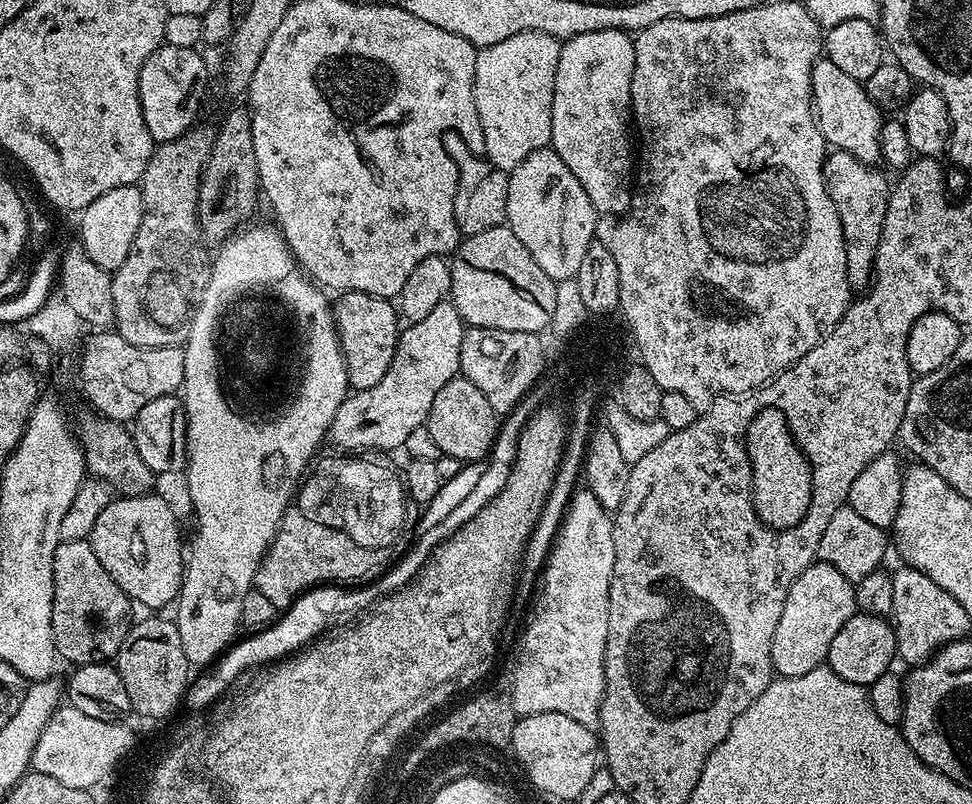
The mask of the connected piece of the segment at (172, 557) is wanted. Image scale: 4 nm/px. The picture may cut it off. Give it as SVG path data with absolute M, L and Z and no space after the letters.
M156 495L120 496L112 499L106 510L98 514L98 522L94 522L90 537L94 555L98 557L98 562L102 562L106 574L110 574L110 578L122 586L129 600L152 608L148 610L164 610L160 608L166 607L168 603L171 605L179 597L186 567L186 552L180 549L180 524L176 521L176 512L162 497Z

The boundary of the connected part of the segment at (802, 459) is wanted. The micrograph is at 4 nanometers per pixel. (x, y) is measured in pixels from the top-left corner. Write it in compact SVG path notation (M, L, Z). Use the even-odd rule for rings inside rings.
M766 407L755 415L747 428L746 442L755 513L768 528L793 528L805 517L812 501L814 468L809 457L801 451L788 419L774 407Z

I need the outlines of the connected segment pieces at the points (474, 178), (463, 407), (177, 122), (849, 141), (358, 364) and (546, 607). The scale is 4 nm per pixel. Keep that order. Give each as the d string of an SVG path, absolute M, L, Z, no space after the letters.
M445 132L442 146L449 158L456 163L458 170L458 190L454 190L454 222L461 237L501 227L508 219L506 214L508 173L491 164L483 155L468 149L464 139L456 132Z
M457 374L453 380L446 382L446 386L442 386L442 390L438 390L434 397L434 406L430 406L426 427L443 455L465 462L483 461L496 443L498 413L494 406L490 406L490 402L486 402L486 394L482 394L482 390L474 386L474 382Z
M164 44L144 65L138 78L138 94L142 104L142 118L146 118L146 130L150 130L157 145L177 140L193 127L204 104L204 91L208 88L208 64L199 56L196 48L183 48Z
M821 58L817 60L812 71L812 102L816 125L833 149L854 154L854 158L873 166L881 163L882 109L868 97L861 81L850 78L850 74L844 73L843 70L838 70L834 62Z
M342 292L332 304L332 320L340 336L342 354L346 362L349 389L361 392L382 382L382 374L390 370L396 343L402 331L398 308L391 299L361 292Z
M587 490L576 492L572 496L572 501L568 504L568 509L564 512L564 521L560 524L560 529L556 532L556 541L552 544L552 549L548 552L548 560L544 560L542 566L547 570L547 587L544 587L544 599L539 606L539 613L536 616L532 628L528 629L528 634L524 638L524 647L521 648L518 679L516 680L516 708L519 708L523 716L530 714L546 714L547 712L557 712L566 714L566 718L574 718L574 722L582 722L582 726L595 729L600 723L600 703L604 697L604 659L606 658L606 638L608 637L608 627L610 626L610 578L614 574L614 530L612 529L613 517L594 498L594 494Z

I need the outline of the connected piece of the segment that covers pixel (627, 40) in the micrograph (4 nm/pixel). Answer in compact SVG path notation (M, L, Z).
M607 28L606 30L590 30L586 34L571 36L560 45L558 70L554 78L554 102L552 103L552 142L551 147L570 166L570 174L582 182L582 190L586 190L586 198L590 198L590 206L601 217L623 216L632 207L634 191L634 121L632 119L632 99L630 98L630 82L634 78L634 46L635 39L623 28Z

